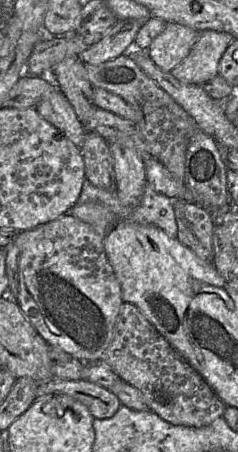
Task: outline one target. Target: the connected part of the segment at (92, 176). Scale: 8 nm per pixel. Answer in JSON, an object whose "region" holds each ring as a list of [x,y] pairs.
{"region":[[[86,131],[80,149],[85,166],[85,179],[98,188],[115,190],[109,143],[98,133]]]}

